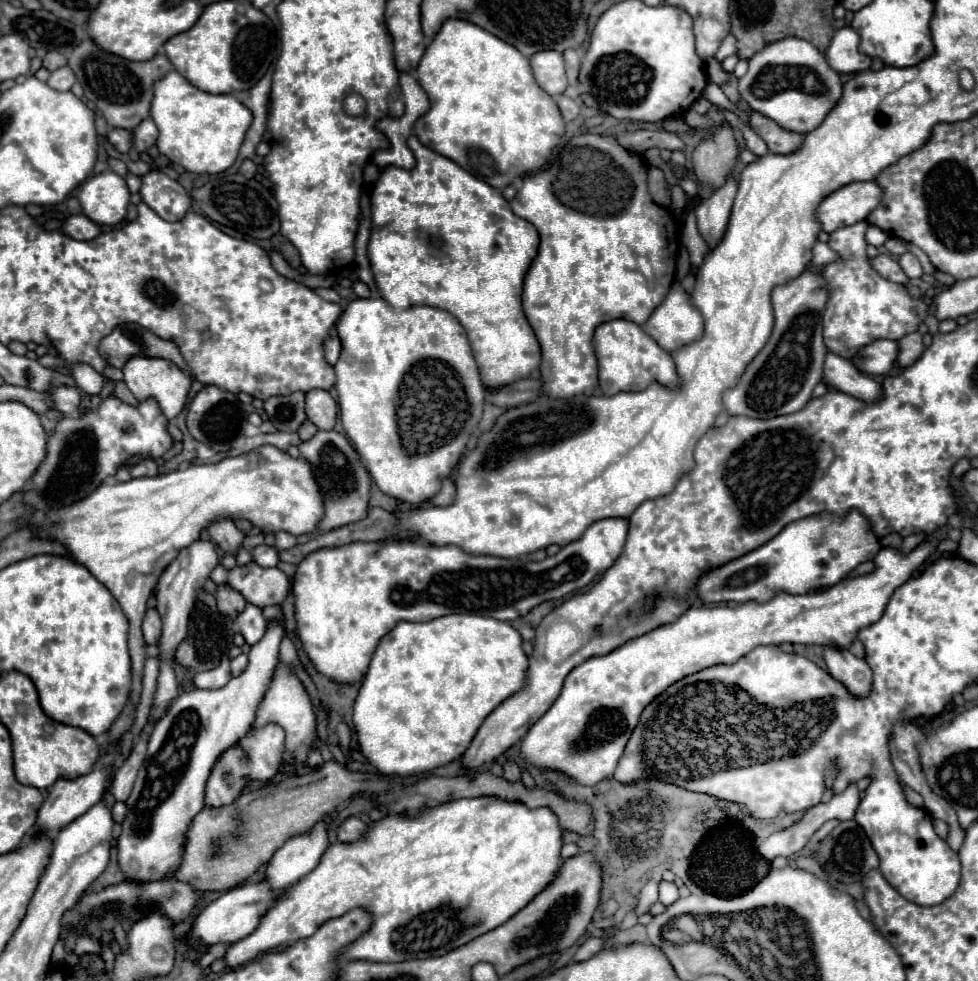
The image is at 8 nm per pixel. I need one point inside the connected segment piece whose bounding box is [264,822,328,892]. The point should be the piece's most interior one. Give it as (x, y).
(299, 855)

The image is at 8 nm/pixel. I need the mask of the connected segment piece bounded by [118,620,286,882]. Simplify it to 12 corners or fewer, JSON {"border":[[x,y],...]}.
{"border":[[284,638],[158,720],[118,838],[126,878],[180,864],[216,758],[252,726]]}

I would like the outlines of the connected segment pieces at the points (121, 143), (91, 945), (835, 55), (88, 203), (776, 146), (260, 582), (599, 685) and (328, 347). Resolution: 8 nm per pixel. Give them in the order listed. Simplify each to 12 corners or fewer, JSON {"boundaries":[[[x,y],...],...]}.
{"boundaries":[[[110,130],[108,140],[122,154],[130,150],[128,130]],[[90,936],[76,940],[75,953],[98,953],[102,942]],[[850,26],[836,30],[824,52],[838,74],[868,70],[858,52],[860,36]],[[108,170],[80,186],[82,212],[100,226],[126,216],[130,190]],[[752,112],[750,126],[772,154],[792,154],[802,134],[780,130],[776,122]],[[216,566],[210,578],[264,608],[282,604],[290,578],[278,568]],[[936,544],[588,658],[520,756],[596,786],[670,684],[762,644],[848,650]],[[330,336],[324,344],[326,362],[336,364],[340,338]]]}

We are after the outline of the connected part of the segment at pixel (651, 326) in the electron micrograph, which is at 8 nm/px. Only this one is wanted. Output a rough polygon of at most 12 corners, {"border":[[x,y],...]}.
{"border":[[674,282],[644,330],[666,352],[704,334],[704,318]]}

